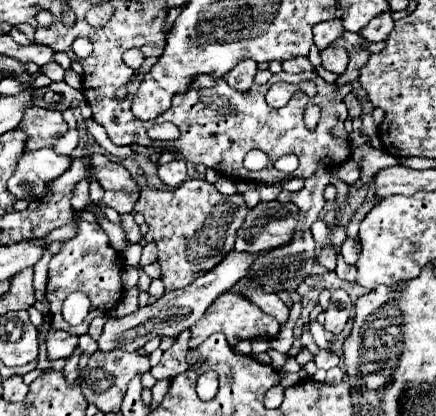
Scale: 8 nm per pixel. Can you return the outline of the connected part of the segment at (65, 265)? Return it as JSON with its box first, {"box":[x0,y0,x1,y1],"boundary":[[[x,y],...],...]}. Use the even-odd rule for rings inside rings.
{"box":[47,220,123,336],"boundary":[[[79,220],[79,236],[73,240],[67,240],[63,244],[63,250],[59,254],[55,254],[49,262],[49,282],[47,282],[47,300],[51,304],[51,314],[53,314],[53,328],[55,330],[69,330],[75,336],[87,334],[87,324],[99,316],[99,314],[107,314],[117,300],[121,298],[121,270],[123,270],[123,258],[121,254],[111,246],[107,234],[103,232],[103,228],[99,224],[89,224],[85,220]],[[81,290],[89,296],[91,300],[91,310],[85,318],[83,324],[79,326],[69,326],[61,316],[61,306],[63,300],[75,292]]]}

